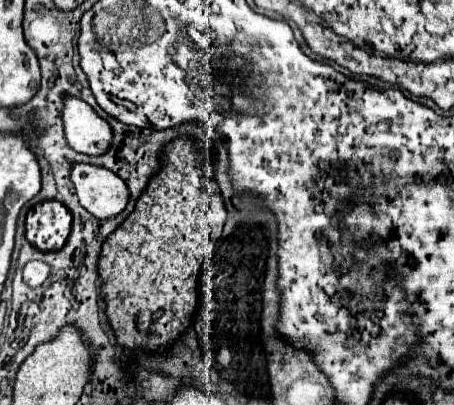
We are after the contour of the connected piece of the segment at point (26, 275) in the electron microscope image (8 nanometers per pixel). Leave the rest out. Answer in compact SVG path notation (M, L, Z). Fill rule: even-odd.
M31 260L23 268L23 282L29 284L29 286L33 286L33 288L35 286L41 286L47 280L49 270L51 270L49 264L45 264L41 260Z

